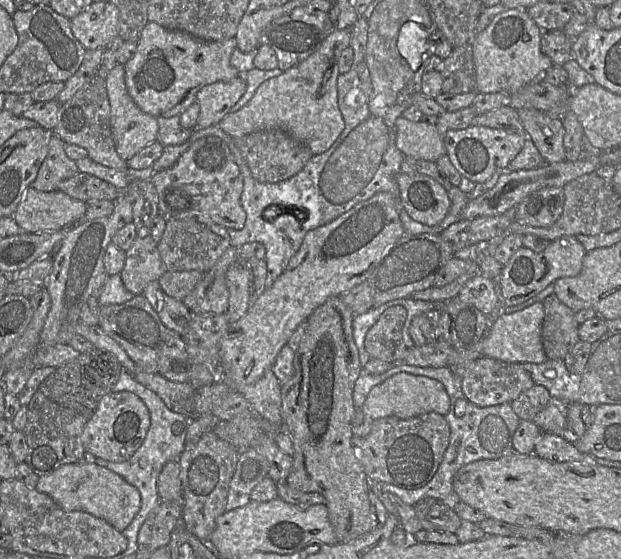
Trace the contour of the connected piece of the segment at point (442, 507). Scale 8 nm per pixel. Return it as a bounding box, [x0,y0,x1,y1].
[413,498,462,533]

